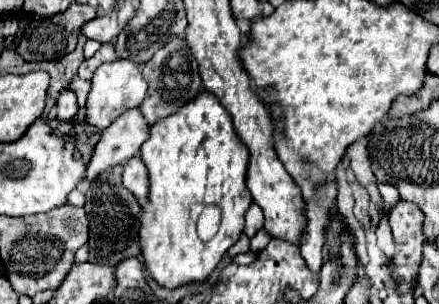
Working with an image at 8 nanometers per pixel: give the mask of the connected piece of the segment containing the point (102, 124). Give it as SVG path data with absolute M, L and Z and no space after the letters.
M116 59L112 63L104 63L96 69L92 77L92 89L86 103L86 121L90 125L104 131L116 117L120 117L124 111L138 107L148 91L148 81L142 77L142 69L138 63L130 59Z

